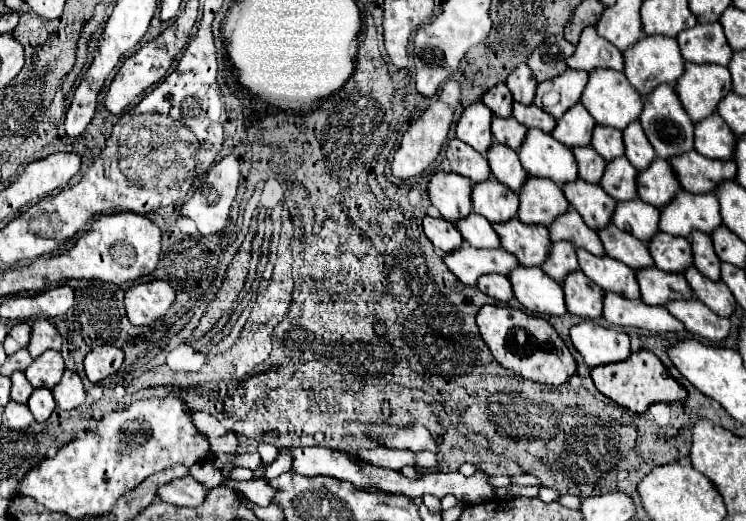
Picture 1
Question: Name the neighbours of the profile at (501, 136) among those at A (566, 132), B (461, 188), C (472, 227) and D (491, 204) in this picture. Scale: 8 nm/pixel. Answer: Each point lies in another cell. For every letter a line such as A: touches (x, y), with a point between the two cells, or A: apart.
A: apart
B: apart
C: apart
D: apart

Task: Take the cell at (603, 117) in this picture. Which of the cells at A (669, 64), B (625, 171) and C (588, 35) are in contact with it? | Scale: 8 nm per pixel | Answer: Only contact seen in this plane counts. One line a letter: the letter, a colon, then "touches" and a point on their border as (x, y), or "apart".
A: touches (631, 84)
B: apart
C: touches (605, 68)

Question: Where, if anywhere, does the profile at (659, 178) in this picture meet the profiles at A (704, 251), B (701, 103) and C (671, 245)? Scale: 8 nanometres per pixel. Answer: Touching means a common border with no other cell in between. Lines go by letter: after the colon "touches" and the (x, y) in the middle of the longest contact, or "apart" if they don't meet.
A: apart
B: apart
C: apart

